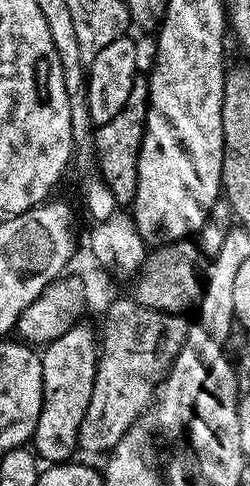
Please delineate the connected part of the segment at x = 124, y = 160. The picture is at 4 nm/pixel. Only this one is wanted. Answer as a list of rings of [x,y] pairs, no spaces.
[[[137,74],[134,86],[130,90],[130,98],[126,98],[126,106],[110,118],[110,122],[99,125],[95,129],[95,167],[98,169],[106,186],[113,192],[117,205],[131,205],[136,193],[138,180],[138,150],[144,133],[144,123],[148,113],[148,82],[143,75]]]

